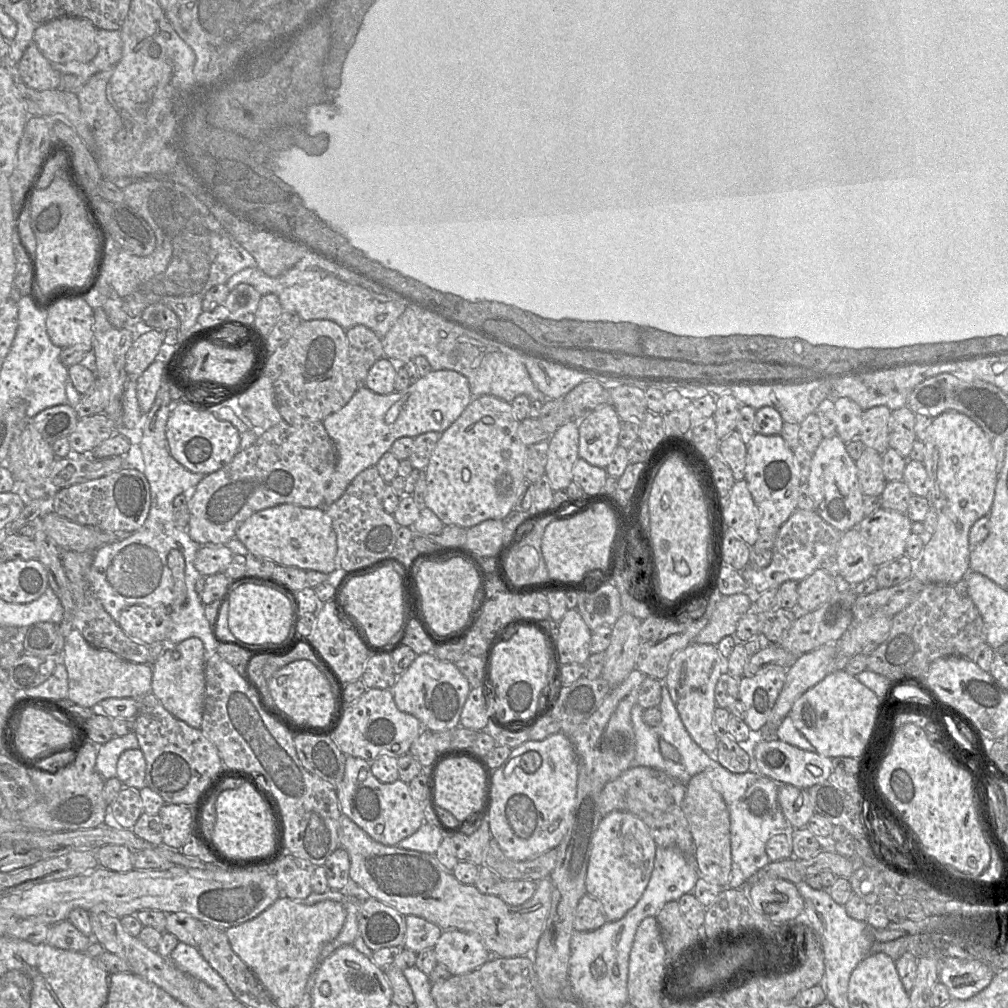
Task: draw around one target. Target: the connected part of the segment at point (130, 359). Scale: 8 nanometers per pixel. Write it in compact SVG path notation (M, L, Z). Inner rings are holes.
M150 330L137 337L125 359L125 371L130 378L140 376L164 353L165 331Z

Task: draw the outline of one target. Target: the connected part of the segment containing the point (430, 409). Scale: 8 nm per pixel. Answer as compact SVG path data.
M431 370L406 390L388 395L374 393L365 385L360 386L343 408L323 420L337 453L335 471L325 490L324 506L339 499L359 473L376 466L396 440L415 438L426 432L443 433L459 418L472 399L468 380L453 370Z

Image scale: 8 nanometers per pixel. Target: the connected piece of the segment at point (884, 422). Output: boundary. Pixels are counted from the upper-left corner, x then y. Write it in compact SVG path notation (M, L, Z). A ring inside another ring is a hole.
M883 405L865 410L862 416L859 439L881 455L889 448L890 416L891 410Z

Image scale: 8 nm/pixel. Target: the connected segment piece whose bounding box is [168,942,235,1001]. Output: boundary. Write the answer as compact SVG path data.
M179 942L168 959L190 977L206 982L223 999L228 1001L235 999L224 979L204 959L197 947Z

